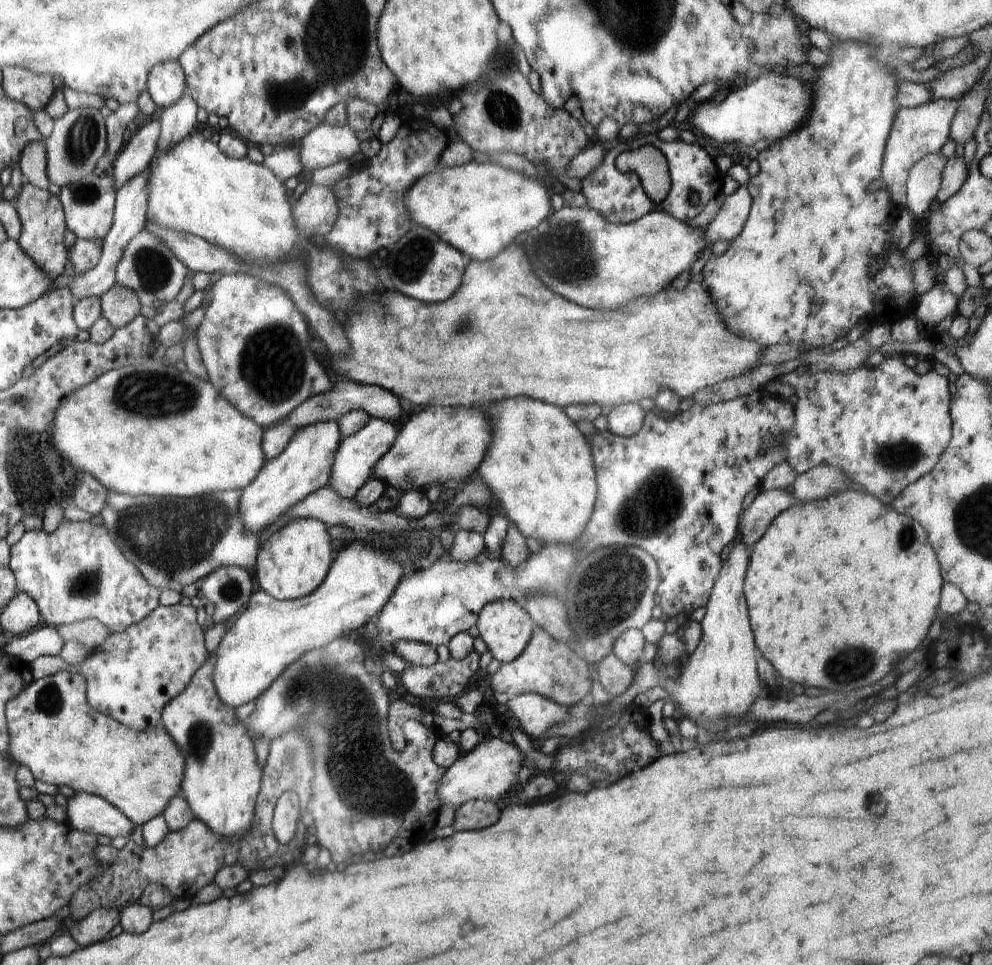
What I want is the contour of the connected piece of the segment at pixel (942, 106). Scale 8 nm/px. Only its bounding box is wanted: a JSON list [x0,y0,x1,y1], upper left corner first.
[881,99,960,206]

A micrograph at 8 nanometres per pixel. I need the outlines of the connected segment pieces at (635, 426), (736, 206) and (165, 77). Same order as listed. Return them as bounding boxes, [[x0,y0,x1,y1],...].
[[607,403,645,437],[703,186,751,245],[146,61,186,108]]

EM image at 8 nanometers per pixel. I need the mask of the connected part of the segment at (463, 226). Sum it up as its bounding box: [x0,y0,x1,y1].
[405,160,554,261]

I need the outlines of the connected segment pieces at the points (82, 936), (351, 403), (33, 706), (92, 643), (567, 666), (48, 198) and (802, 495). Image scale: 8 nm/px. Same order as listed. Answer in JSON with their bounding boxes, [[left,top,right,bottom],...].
[[70,908,120,947],[286,380,404,428],[6,669,184,827],[56,620,112,650],[491,624,596,709],[13,182,69,280],[792,465,848,503]]

